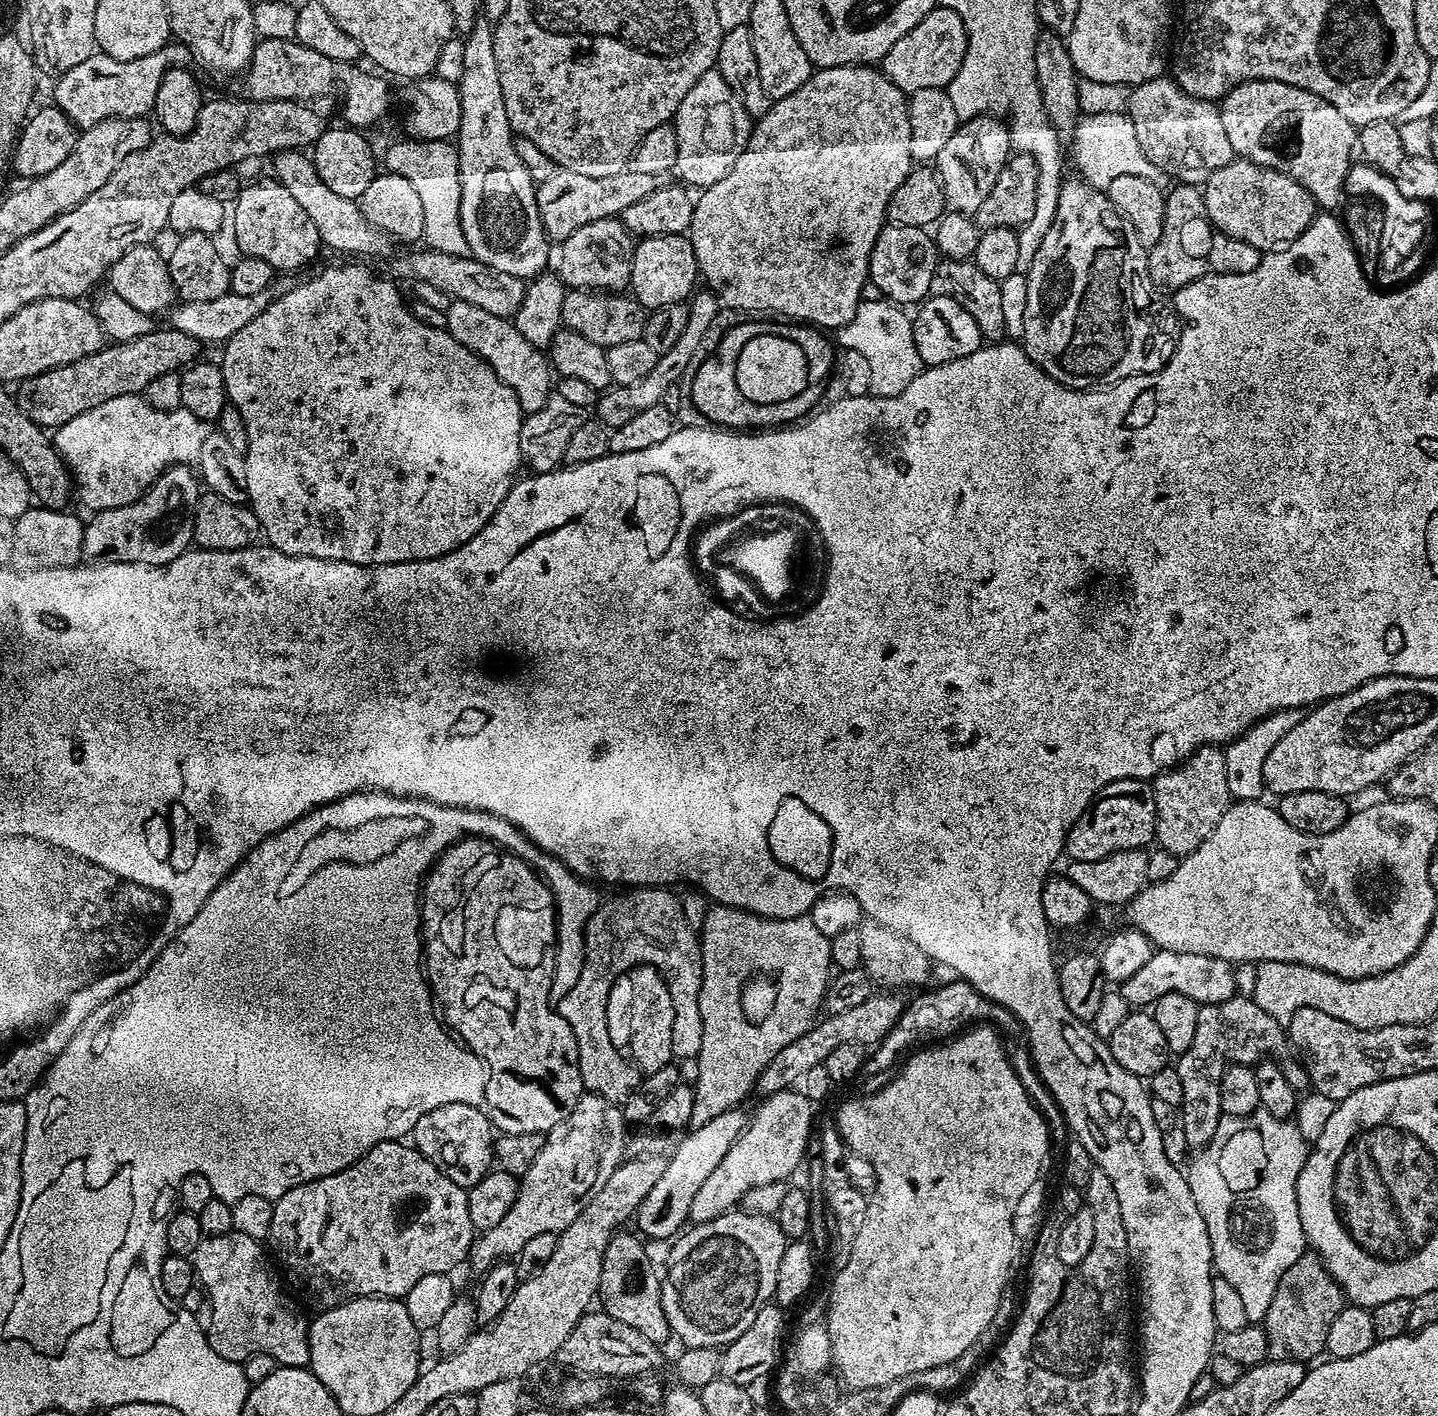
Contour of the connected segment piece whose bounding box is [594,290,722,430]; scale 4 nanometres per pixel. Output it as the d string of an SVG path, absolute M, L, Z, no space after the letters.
M697 291L695 295L687 301L688 318L686 320L686 330L682 334L682 338L678 338L678 342L669 352L659 353L654 370L650 370L650 374L646 374L646 378L642 378L641 381L630 382L630 386L618 384L609 387L607 391L597 399L594 416L605 428L611 430L618 426L623 426L625 422L630 422L630 418L634 418L634 414L639 414L642 410L661 403L663 394L670 386L680 384L681 381L683 381L684 371L686 371L686 376L689 369L693 367L694 361L700 352L702 338L706 334L708 327L714 322L716 315L720 313L722 307L721 301L717 299L711 291L703 291L704 292Z

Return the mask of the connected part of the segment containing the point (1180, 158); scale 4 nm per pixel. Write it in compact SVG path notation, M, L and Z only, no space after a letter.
M1171 78L1147 80L1135 85L1128 93L1126 114L1130 122L1134 122L1134 134L1138 134L1138 146L1142 146L1142 154L1158 166L1165 176L1181 184L1202 186L1216 170L1222 170L1234 158L1230 138L1226 138L1226 129L1222 127L1219 107L1210 100L1195 100L1177 86Z

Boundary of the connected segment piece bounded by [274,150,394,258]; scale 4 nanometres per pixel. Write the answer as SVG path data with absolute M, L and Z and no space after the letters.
M285 150L277 152L275 179L279 180L286 190L290 190L298 201L298 206L306 210L306 215L314 226L318 226L320 243L325 249L333 248L336 252L350 252L354 258L368 258L364 256L388 256L393 255L394 241L382 230L378 230L362 214L359 203L350 198L342 198L335 190L330 190L322 178L318 178L318 170L314 170L314 162L311 155L300 150Z

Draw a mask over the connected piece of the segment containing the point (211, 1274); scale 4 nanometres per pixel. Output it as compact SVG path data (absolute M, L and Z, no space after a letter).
M230 1231L221 1236L209 1236L200 1243L194 1257L194 1267L206 1293L206 1308L209 1311L206 1335L214 1354L227 1360L245 1362L252 1355L268 1354L275 1358L277 1365L303 1368L310 1358L309 1321L303 1320L299 1310L288 1301L289 1293L280 1289L281 1281L278 1276L276 1281L268 1260L270 1261L270 1256L265 1245L254 1238L246 1238L246 1234L241 1232Z

